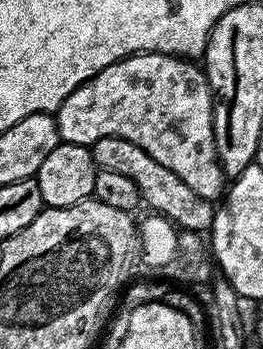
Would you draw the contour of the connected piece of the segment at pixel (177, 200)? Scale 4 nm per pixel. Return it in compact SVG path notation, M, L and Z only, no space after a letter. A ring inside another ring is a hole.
M102 137L96 143L91 144L90 150L97 168L122 173L122 177L130 177L130 181L134 181L140 186L141 200L145 204L149 203L155 214L164 216L177 228L185 231L204 233L211 228L212 218L216 215L213 200L198 197L198 193L194 193L194 189L190 189L190 185L186 185L186 181L182 181L182 177L178 177L178 173L170 173L170 169L165 167L160 168L158 161L154 161L154 157L150 157L150 153L138 149L138 145L134 145L122 137ZM159 175L160 187L148 187Z

